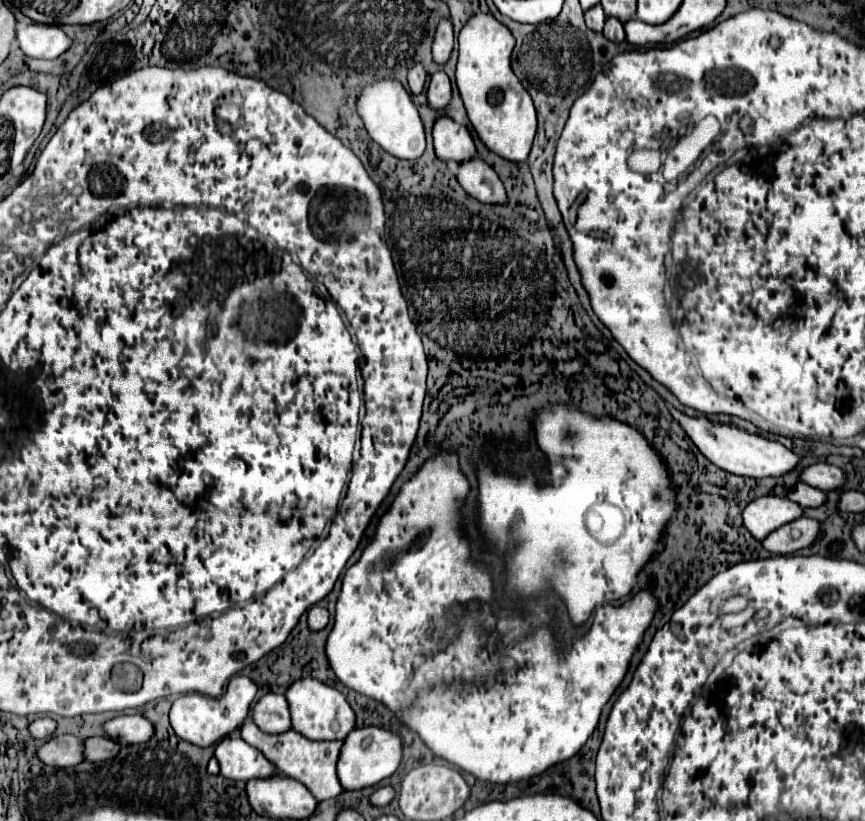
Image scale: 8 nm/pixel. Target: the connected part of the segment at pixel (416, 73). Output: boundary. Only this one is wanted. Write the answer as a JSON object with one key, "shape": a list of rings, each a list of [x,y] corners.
{"shape":[[[415,63],[413,67],[411,67],[411,71],[409,71],[409,89],[411,89],[411,93],[413,95],[419,95],[421,91],[423,91],[423,87],[425,87],[425,69],[423,69],[423,65],[421,63]]]}

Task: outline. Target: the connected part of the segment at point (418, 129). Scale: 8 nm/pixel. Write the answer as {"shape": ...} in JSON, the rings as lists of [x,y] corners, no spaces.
{"shape":[[[385,79],[367,85],[357,101],[357,111],[369,131],[369,137],[397,159],[419,159],[425,151],[423,121],[411,101],[411,95],[399,81]]]}

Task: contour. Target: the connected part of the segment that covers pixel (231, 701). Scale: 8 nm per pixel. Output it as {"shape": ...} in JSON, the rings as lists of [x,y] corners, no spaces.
{"shape":[[[237,675],[229,681],[227,691],[223,697],[215,699],[215,697],[207,697],[207,695],[199,695],[199,693],[189,693],[189,695],[181,695],[169,713],[171,719],[171,727],[173,731],[187,743],[193,743],[197,747],[211,747],[217,741],[225,739],[229,733],[233,733],[235,729],[239,729],[249,717],[247,717],[247,677],[245,675]]]}

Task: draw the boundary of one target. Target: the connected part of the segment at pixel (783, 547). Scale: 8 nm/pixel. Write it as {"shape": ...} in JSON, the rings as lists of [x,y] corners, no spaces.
{"shape":[[[801,517],[797,521],[791,521],[791,523],[779,527],[777,531],[773,531],[767,539],[763,539],[763,547],[777,555],[795,553],[799,549],[809,547],[815,541],[815,537],[819,535],[819,529],[821,529],[819,521]]]}

